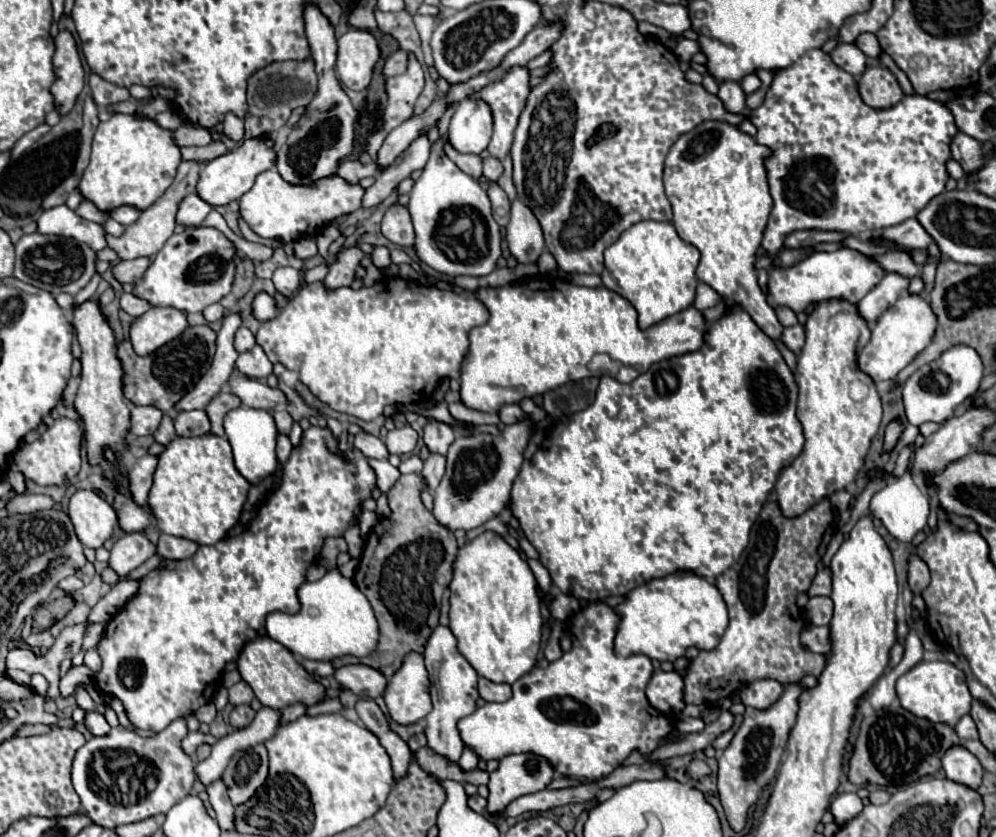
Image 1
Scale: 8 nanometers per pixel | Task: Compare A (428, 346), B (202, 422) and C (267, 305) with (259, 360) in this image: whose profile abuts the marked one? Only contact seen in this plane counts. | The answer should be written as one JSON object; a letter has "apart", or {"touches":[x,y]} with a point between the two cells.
{"A":{"touches":[265,352]},"B":"apart","C":"apart"}

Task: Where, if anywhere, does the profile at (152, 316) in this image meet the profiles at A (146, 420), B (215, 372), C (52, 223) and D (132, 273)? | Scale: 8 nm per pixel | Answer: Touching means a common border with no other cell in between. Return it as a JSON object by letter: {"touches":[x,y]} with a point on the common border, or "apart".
{"A":"apart","B":"apart","C":"apart","D":"apart"}

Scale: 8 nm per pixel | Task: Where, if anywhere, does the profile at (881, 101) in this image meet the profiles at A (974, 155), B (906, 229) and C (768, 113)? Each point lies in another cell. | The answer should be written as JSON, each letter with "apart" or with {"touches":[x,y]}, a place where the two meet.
{"A":"apart","B":"apart","C":{"touches":[874,107]}}

